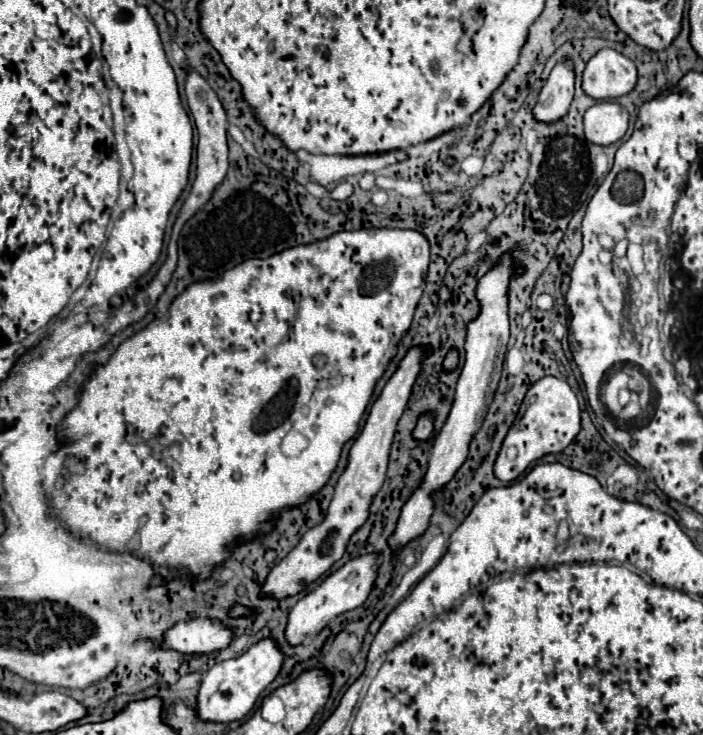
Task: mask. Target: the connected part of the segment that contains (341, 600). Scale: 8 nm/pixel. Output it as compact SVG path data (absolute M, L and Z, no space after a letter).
M376 553L376 555L360 555L360 557L350 559L340 569L330 573L314 591L304 595L290 611L290 619L288 619L288 627L286 627L288 643L298 645L298 643L302 643L302 639L306 635L318 635L334 617L360 607L368 599L372 585L378 577L378 557L380 555Z

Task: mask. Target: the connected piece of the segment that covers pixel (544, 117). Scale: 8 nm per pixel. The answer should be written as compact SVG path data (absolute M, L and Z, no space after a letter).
M564 59L554 65L550 77L546 79L540 99L534 107L534 117L538 121L558 121L568 113L568 107L574 97L574 65L570 59Z

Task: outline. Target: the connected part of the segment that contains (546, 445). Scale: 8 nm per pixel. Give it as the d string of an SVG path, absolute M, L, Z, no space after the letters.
M556 377L540 379L528 389L522 401L520 413L502 443L500 455L494 465L494 475L502 483L516 481L540 457L564 451L568 443L572 443L572 439L578 435L578 431L580 431L580 407L576 393L570 389L566 381L560 381Z

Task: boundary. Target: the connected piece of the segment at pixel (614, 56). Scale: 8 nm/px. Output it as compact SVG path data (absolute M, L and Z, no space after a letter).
M600 49L586 65L582 89L594 99L616 99L636 87L636 65L614 49Z

